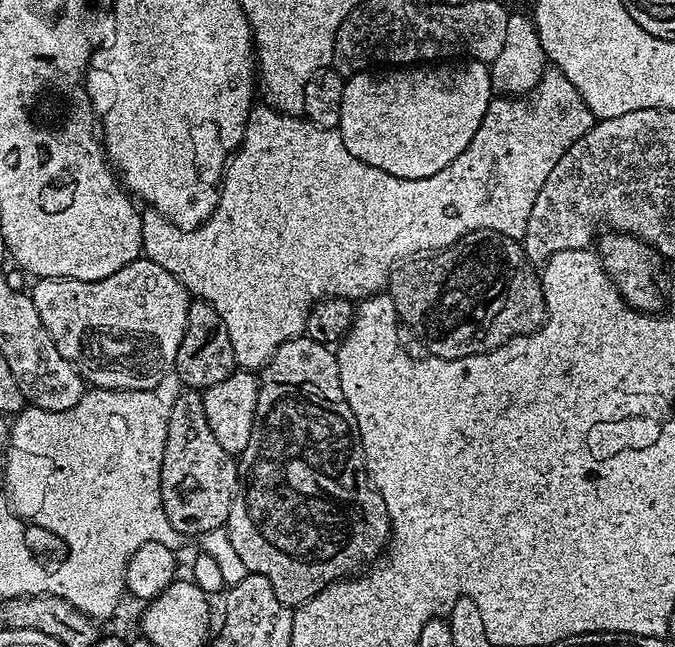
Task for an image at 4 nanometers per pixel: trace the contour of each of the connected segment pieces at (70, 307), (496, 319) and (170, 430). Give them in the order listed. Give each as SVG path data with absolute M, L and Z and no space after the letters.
M141 258L122 266L118 274L94 282L40 278L33 284L36 285L30 288L30 295L42 326L46 326L54 346L58 346L58 354L70 361L92 388L115 388L117 392L150 390L175 369L178 346L182 346L186 334L190 293L158 262Z
M482 230L466 234L449 248L401 263L388 277L386 292L394 302L397 317L428 347L429 357L457 360L493 352L514 337L529 336L543 326L548 314L544 286L541 277L537 273L535 276L531 270L517 241L497 232Z
M196 390L181 391L170 410L160 471L162 506L166 510L166 518L170 518L170 526L174 526L174 530L184 538L200 538L206 532L224 528L239 486L240 466L237 457L218 446L218 440L206 422L203 395Z

